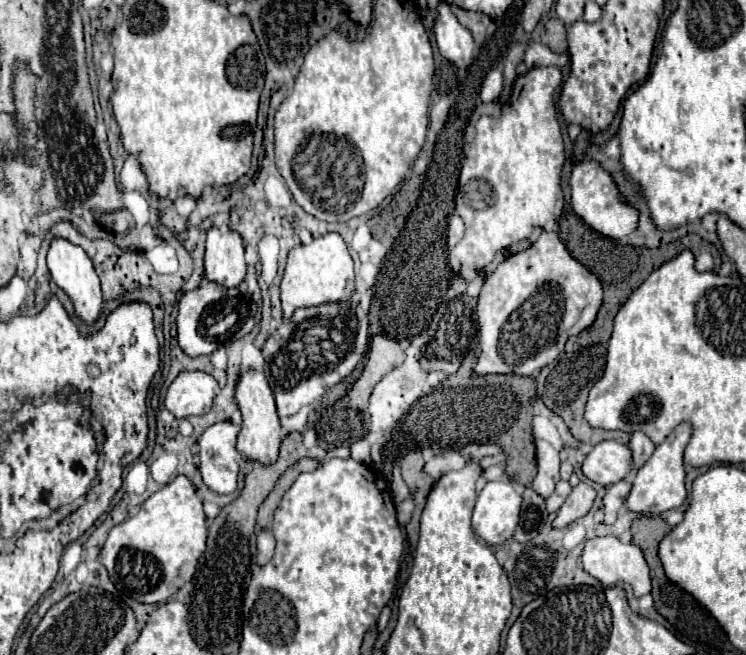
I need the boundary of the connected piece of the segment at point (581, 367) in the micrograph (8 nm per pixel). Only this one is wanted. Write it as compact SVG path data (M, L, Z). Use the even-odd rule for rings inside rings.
M594 344L590 348L578 348L578 350L568 350L562 352L558 358L556 368L550 372L548 382L546 382L546 390L544 390L544 404L554 410L556 414L562 416L562 420L566 422L566 426L570 428L570 432L574 434L574 438L578 438L584 444L598 444L602 440L614 438L620 440L622 444L630 442L630 434L628 432L608 432L608 430L600 430L600 428L592 428L586 420L584 420L584 406L588 400L588 392L590 388L602 378L604 374L604 364L606 364L606 346L604 344Z

